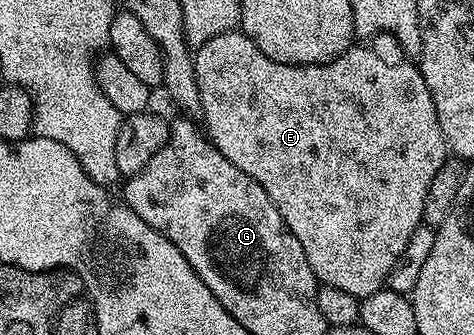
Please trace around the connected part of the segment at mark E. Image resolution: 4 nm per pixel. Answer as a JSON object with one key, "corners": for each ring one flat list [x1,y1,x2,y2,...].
{"corners":[[240,29,223,33,219,37,211,37,202,47,196,48,197,84,201,94,201,115,205,119,204,126,213,144,243,173,250,175,263,189,267,189,267,197,275,201,275,209,283,217,283,221,299,237,299,245,303,245,303,253,307,253,307,261,321,283,335,285,335,289,344,289,346,293,364,297,382,290,385,287,387,273,391,273,391,265,399,261,399,253,407,249,407,241,411,241,411,233,422,226,423,200,427,198,427,189,435,173,444,165,447,148,443,129,439,129,439,117,435,113,435,101,431,101,431,93,427,89,427,81,423,81,420,66,405,54,401,43,394,35,379,34,372,36,373,47,354,45,342,53,338,59,329,63,315,63,307,67,296,67,290,63,280,63,267,57,257,43,251,41]]}

